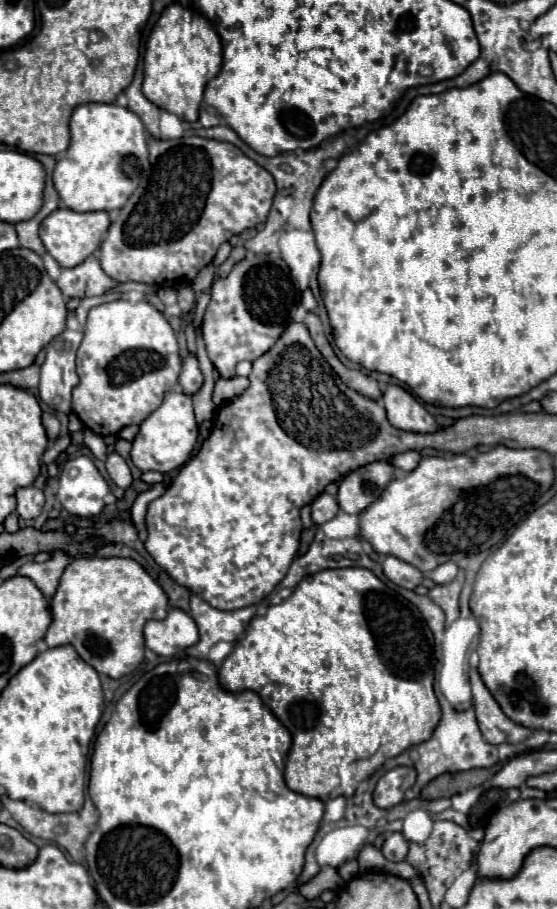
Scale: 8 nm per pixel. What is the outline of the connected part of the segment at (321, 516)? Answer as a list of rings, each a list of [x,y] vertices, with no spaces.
[[[323,493],[319,495],[313,505],[311,505],[311,517],[317,525],[323,525],[325,521],[333,519],[335,515],[339,513],[339,505],[337,505],[337,499],[329,493]]]

